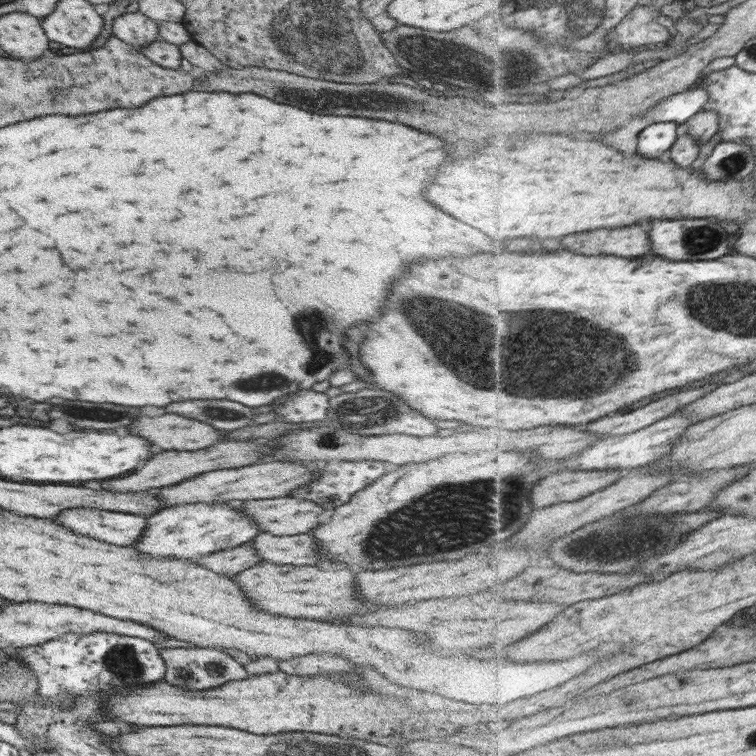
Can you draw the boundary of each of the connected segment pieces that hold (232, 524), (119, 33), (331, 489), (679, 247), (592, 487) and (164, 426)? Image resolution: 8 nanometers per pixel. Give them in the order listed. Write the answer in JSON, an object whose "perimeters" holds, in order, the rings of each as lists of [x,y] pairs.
{"perimeters":[[[[219,502],[183,503],[159,510],[156,514],[147,516],[147,528],[139,536],[137,543],[130,546],[133,549],[149,550],[149,557],[167,557],[171,559],[193,560],[199,554],[211,554],[228,548],[247,545],[249,540],[260,533],[255,521],[245,514],[240,514],[237,503]]],[[[139,11],[116,16],[113,19],[111,33],[136,48],[158,40],[157,22],[143,16]]],[[[333,460],[322,462],[319,467],[319,476],[309,480],[307,484],[295,488],[289,492],[289,496],[315,501],[323,509],[335,509],[349,500],[349,497],[383,476],[385,464],[381,461],[341,461]]],[[[711,218],[701,220],[651,220],[649,222],[649,238],[653,252],[665,256],[669,260],[715,260],[729,254],[733,242],[731,234]]],[[[563,469],[537,481],[529,498],[533,498],[537,509],[571,502],[615,484],[626,472],[626,469]]],[[[163,414],[155,418],[139,416],[129,432],[145,436],[149,442],[163,450],[201,450],[219,442],[219,434],[209,424],[181,418],[177,414]]]]}

